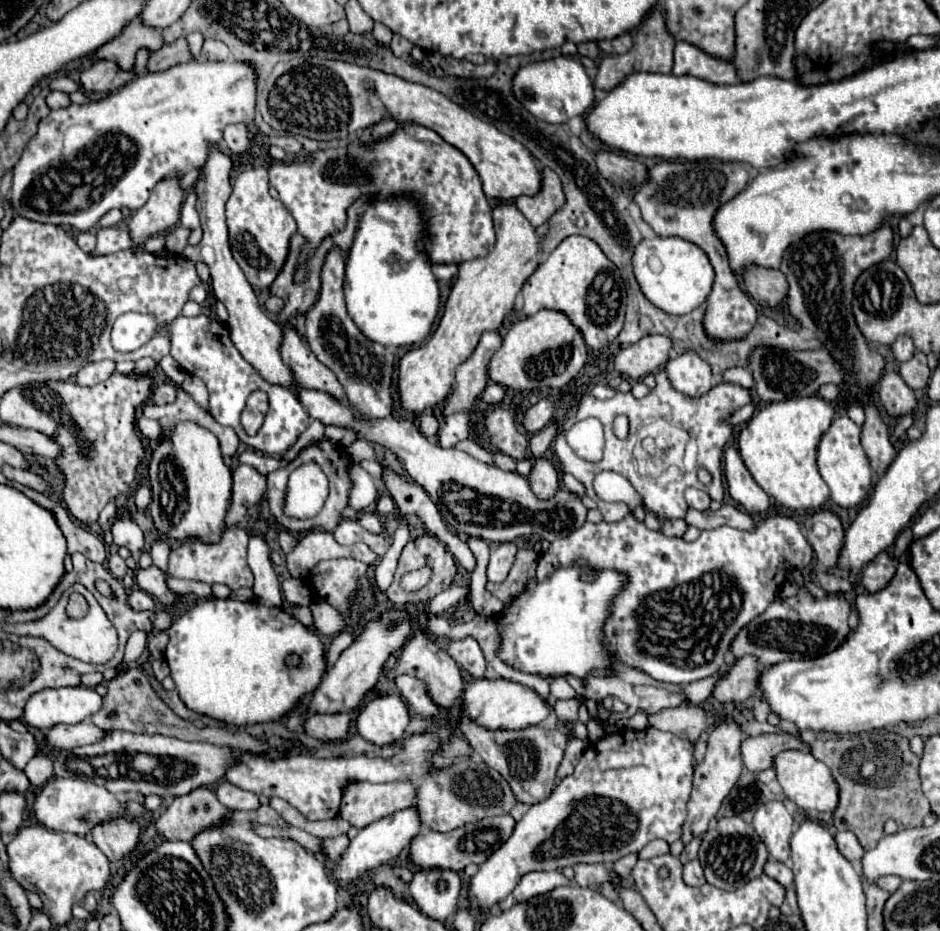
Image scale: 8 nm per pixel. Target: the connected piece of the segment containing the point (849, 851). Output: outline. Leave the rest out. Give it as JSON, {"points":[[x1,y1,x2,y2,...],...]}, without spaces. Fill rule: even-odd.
{"points":[[843,831,843,833,835,833,835,843,837,843,837,849,839,853,849,859,849,861,855,861,855,859,861,859,863,857,863,847,859,845,857,837,851,833,851,831]]}

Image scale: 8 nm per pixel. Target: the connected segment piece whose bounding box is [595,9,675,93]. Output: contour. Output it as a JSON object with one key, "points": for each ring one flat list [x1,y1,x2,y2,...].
{"points":[[657,9,651,11,647,15,647,19,639,25,637,35,635,35,635,43,633,43,629,53,625,53,625,55,607,55,607,57,601,59,599,71,597,71,597,77,595,77,595,87,605,91,605,93,609,93,617,85,621,85,625,81,625,77,629,77,635,71,671,73,671,67,673,67,673,47,675,47,675,37,669,33,663,13,657,11]]}

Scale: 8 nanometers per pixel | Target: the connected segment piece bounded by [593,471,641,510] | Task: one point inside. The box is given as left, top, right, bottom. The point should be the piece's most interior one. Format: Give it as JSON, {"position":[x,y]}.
{"position":[612,486]}

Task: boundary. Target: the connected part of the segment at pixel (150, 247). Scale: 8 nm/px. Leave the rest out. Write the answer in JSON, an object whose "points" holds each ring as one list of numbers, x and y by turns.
{"points":[[155,235,155,237,149,237,147,243,143,245,145,251,149,253,161,253,165,249,165,237,163,235]]}

